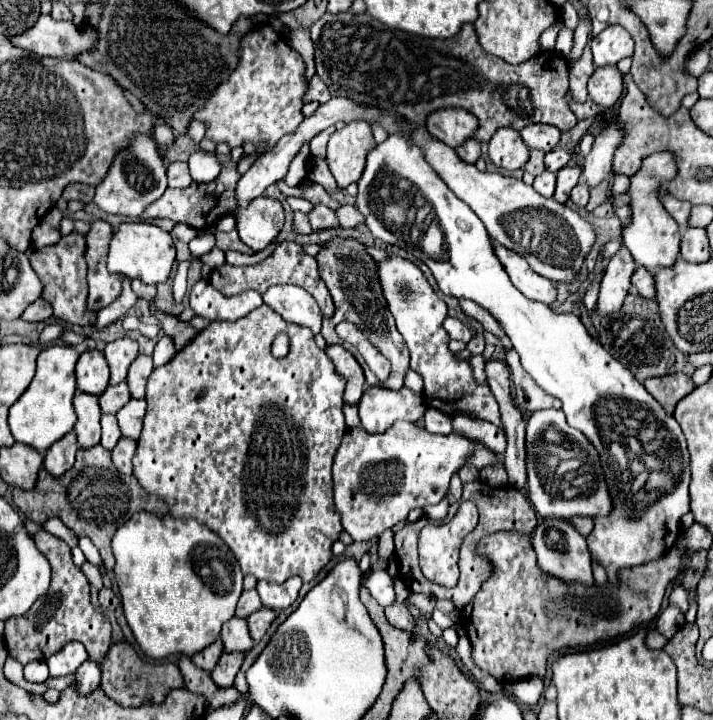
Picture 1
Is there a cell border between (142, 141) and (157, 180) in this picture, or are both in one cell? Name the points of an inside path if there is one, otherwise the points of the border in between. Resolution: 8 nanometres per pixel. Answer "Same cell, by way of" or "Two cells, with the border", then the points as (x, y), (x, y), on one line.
Same cell, by way of (158, 176)

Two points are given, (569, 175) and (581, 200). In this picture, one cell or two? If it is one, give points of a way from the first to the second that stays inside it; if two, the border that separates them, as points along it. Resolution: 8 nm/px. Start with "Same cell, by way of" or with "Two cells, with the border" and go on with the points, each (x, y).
Two cells, with the border (569, 203), (571, 192), (573, 191), (573, 188), (579, 183), (580, 177), (582, 177)

